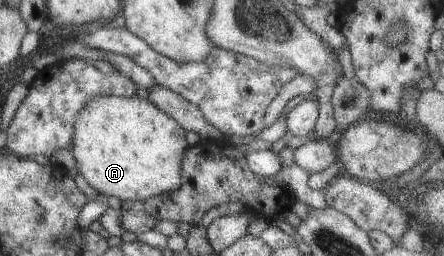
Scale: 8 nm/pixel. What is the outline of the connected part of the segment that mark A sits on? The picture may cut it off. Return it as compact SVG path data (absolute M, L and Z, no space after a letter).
M95 95L76 112L73 148L70 151L77 163L78 172L97 193L115 197L119 201L128 200L137 206L147 198L177 190L181 184L181 158L187 147L185 131L181 125L147 99L139 98L137 95Z

